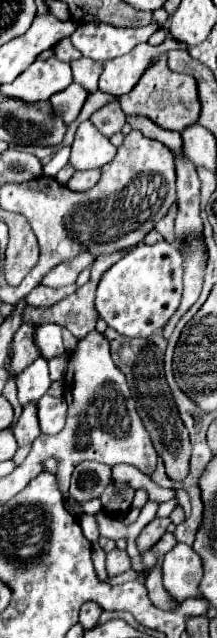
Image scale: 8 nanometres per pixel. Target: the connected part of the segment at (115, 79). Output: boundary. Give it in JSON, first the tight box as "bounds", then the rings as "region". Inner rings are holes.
{"bounds":[99,34,188,97],"region":[[[169,34],[161,45],[151,46],[147,43],[139,43],[129,53],[125,53],[117,59],[105,61],[103,73],[99,77],[99,91],[111,93],[113,97],[121,97],[121,95],[129,93],[135,87],[135,83],[139,81],[139,77],[143,75],[143,71],[151,65],[153,57],[157,57],[163,51],[177,49],[177,47],[184,50],[188,48],[185,43],[173,41]]]}

